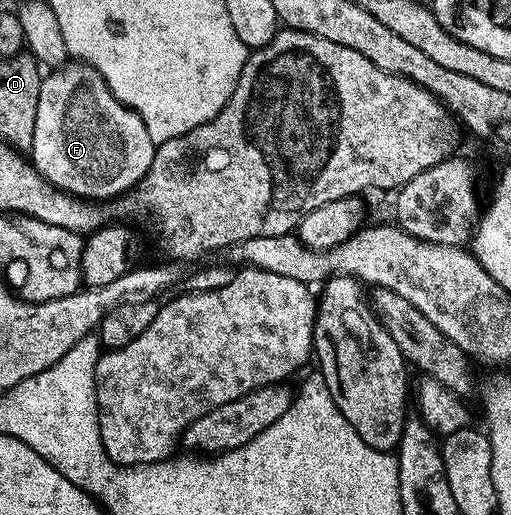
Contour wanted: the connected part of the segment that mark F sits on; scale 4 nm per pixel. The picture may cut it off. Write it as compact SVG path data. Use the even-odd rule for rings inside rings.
M75 59L59 68L52 68L42 78L29 160L50 185L92 203L110 202L132 192L143 180L153 163L155 146L155 141L149 139L149 131L145 131L141 115L115 98L94 65L84 65Z

